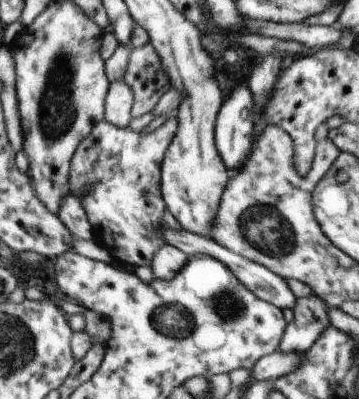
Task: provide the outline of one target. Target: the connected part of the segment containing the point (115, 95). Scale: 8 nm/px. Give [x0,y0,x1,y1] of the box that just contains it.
[104,80,134,128]

